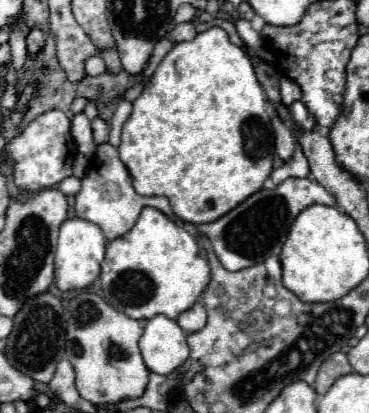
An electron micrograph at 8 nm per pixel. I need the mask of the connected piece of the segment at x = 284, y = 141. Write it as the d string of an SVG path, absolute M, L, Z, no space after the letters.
M275 115L273 117L273 129L275 129L275 149L277 149L277 155L283 161L291 159L293 149L295 149L295 137L291 133L291 127L279 115Z

